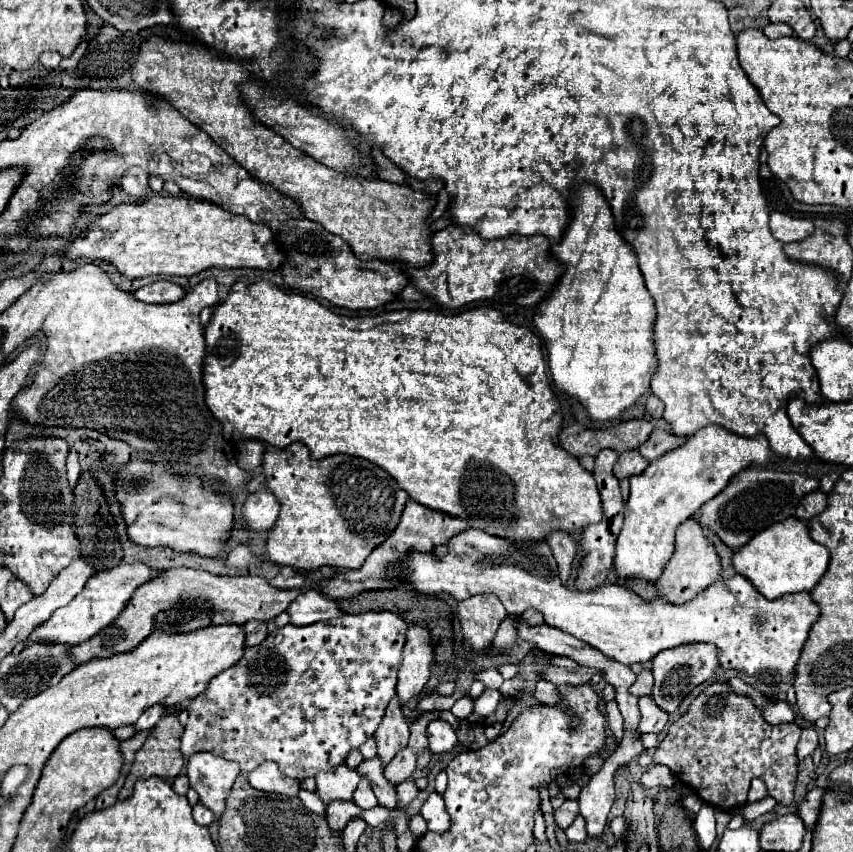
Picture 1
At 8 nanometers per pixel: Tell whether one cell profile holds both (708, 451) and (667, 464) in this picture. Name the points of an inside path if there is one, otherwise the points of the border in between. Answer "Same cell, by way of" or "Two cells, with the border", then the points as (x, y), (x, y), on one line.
Same cell, by way of (688, 456)

